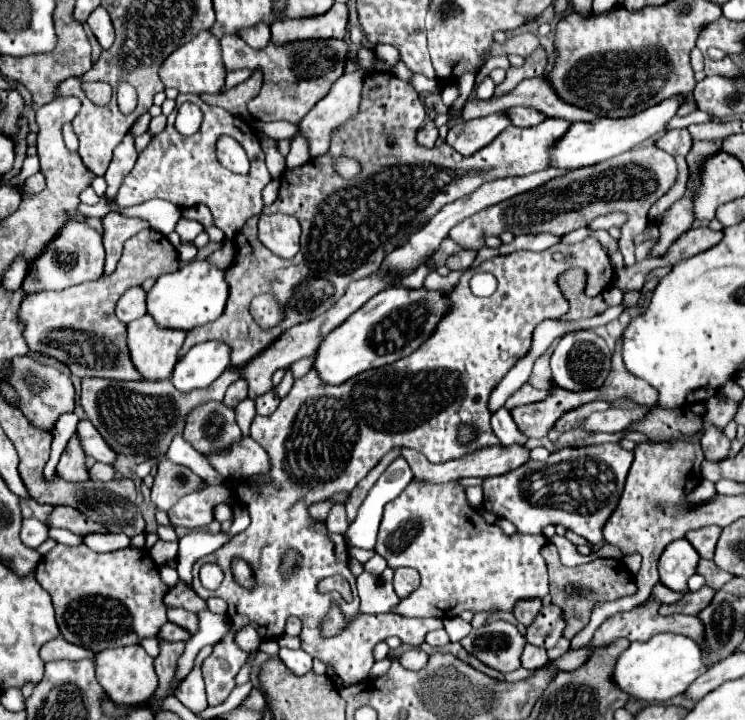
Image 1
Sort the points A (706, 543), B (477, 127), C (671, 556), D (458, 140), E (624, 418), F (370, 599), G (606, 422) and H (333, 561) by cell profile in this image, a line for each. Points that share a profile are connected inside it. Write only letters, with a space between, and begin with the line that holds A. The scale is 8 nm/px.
A
B D
C
E G
F
H

